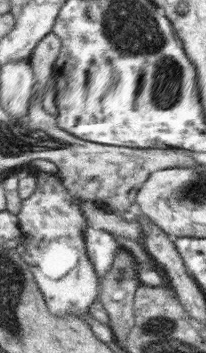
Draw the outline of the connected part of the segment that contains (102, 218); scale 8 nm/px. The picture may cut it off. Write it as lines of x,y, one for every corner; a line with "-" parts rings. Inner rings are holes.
76,197
80,203
84,216
87,217
88,226
108,232
111,236
126,237
132,241
139,241
142,236
142,226
138,221
125,221
119,213
107,213
95,203
87,199

